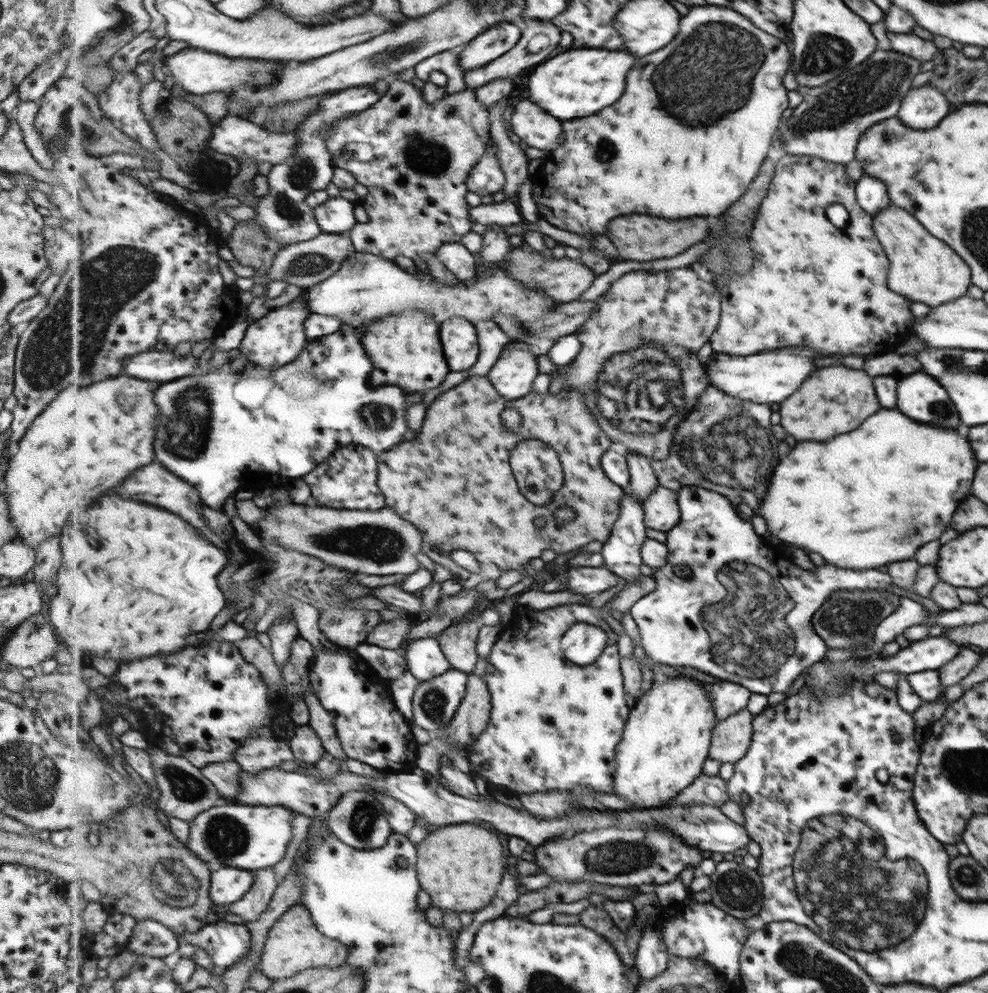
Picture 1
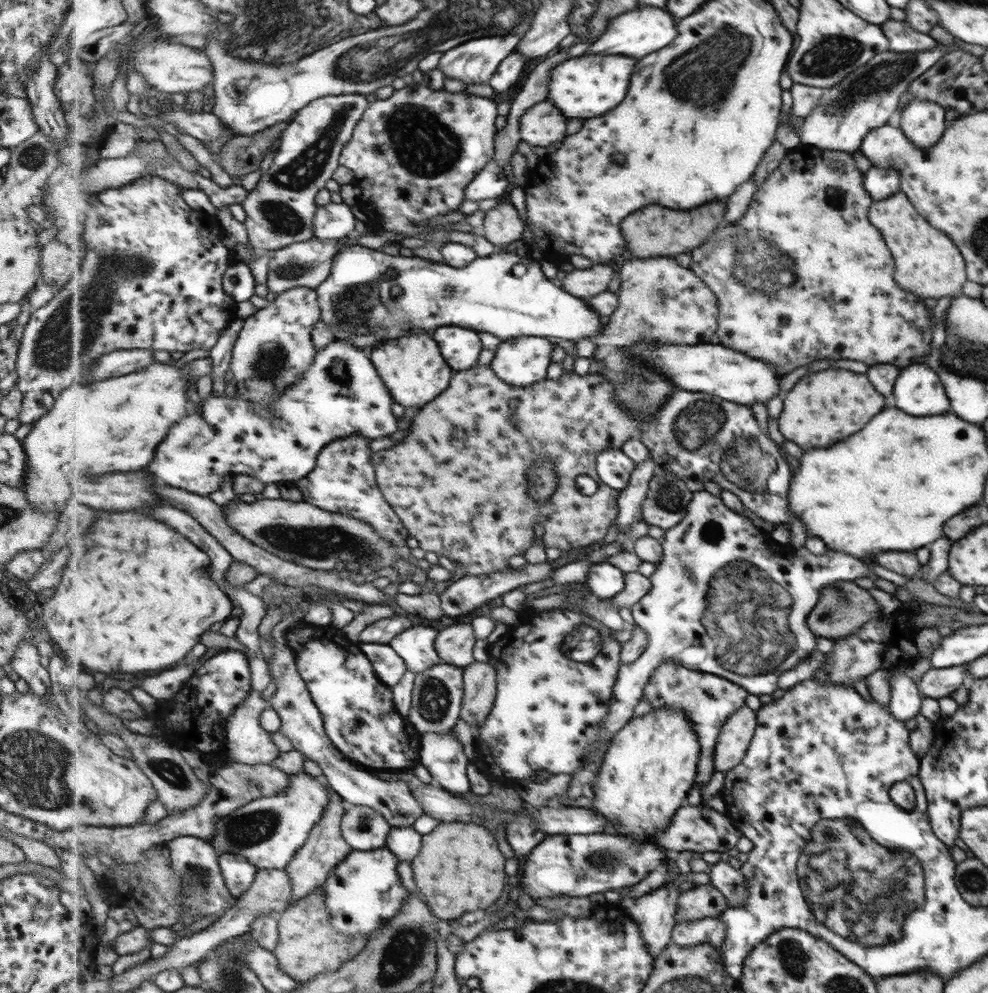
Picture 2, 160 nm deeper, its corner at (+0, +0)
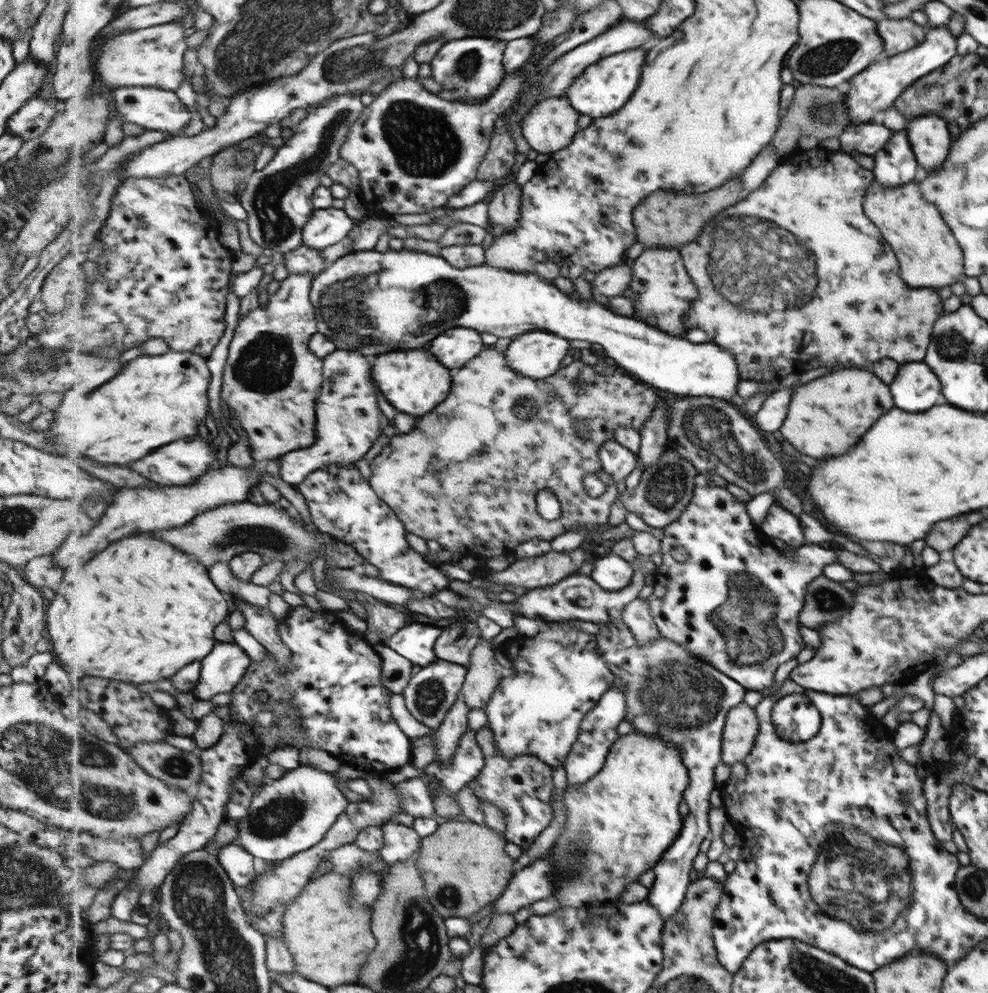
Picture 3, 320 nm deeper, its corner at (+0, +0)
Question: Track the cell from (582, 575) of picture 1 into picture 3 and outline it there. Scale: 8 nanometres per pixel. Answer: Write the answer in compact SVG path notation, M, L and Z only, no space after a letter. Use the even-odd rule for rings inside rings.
M608 552L606 557L601 557L594 563L593 571L591 572L592 577L608 591L620 591L627 589L628 586L634 581L635 571L631 562L621 558L618 554Z

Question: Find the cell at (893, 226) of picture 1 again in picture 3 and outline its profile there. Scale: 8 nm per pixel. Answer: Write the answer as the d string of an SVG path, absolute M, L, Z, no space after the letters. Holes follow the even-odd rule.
M917 178L894 187L882 187L875 181L875 186L866 190L867 198L862 198L862 210L867 210L871 223L875 222L874 226L883 230L882 238L895 246L894 254L899 254L898 266L903 266L907 286L939 289L961 280L959 276L965 268L961 266L961 250L953 240L950 228L933 203L923 198L916 181Z

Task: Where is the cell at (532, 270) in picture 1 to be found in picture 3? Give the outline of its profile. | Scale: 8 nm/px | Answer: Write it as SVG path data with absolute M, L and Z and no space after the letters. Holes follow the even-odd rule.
M630 262L596 272L596 278L591 283L591 293L597 297L600 294L611 298L621 296L625 290L631 288L633 270Z

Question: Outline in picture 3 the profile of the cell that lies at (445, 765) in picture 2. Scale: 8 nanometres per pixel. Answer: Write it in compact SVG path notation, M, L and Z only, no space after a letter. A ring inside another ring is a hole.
M460 698L451 708L451 712L447 714L443 725L432 732L434 739L438 742L437 761L435 762L439 762L439 764L451 762L451 758L455 756L455 752L459 748L461 737L468 730L469 712L471 712L471 708L467 706L467 702L463 698Z

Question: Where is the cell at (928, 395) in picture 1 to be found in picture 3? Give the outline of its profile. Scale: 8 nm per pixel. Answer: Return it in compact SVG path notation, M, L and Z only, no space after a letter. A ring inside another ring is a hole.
M923 362L899 366L889 386L891 394L895 394L895 408L907 412L923 412L935 404L945 402L939 392L939 382L935 374Z

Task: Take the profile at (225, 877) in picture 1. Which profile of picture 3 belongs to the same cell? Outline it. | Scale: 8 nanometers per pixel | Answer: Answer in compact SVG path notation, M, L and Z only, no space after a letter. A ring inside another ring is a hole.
M236 842L220 849L217 857L227 874L234 880L237 888L253 883L262 868L256 856Z

